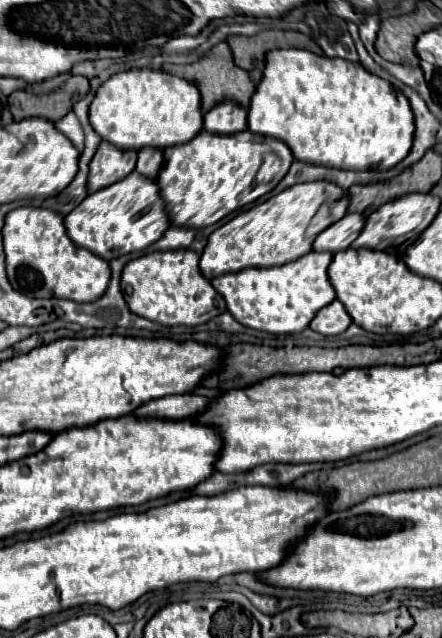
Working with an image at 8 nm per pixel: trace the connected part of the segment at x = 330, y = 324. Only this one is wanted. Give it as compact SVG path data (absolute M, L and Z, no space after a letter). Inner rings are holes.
M333 300L331 304L327 304L325 308L321 308L317 312L317 316L309 324L309 328L315 332L321 332L325 336L335 336L335 334L345 332L351 322L353 322L353 318L347 314L345 306L339 300Z

